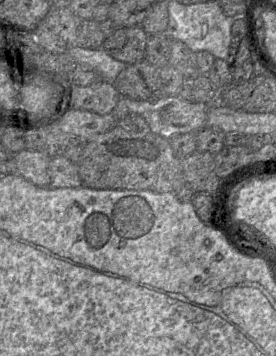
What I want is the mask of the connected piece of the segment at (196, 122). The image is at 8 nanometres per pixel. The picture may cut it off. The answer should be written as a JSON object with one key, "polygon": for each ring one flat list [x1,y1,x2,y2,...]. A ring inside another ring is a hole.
{"polygon":[[160,95,155,99,144,101,120,96,111,118,113,121,122,119,129,114,142,116,152,133,170,139,185,133,197,133,206,126,206,118,211,104,192,103,179,95]]}

